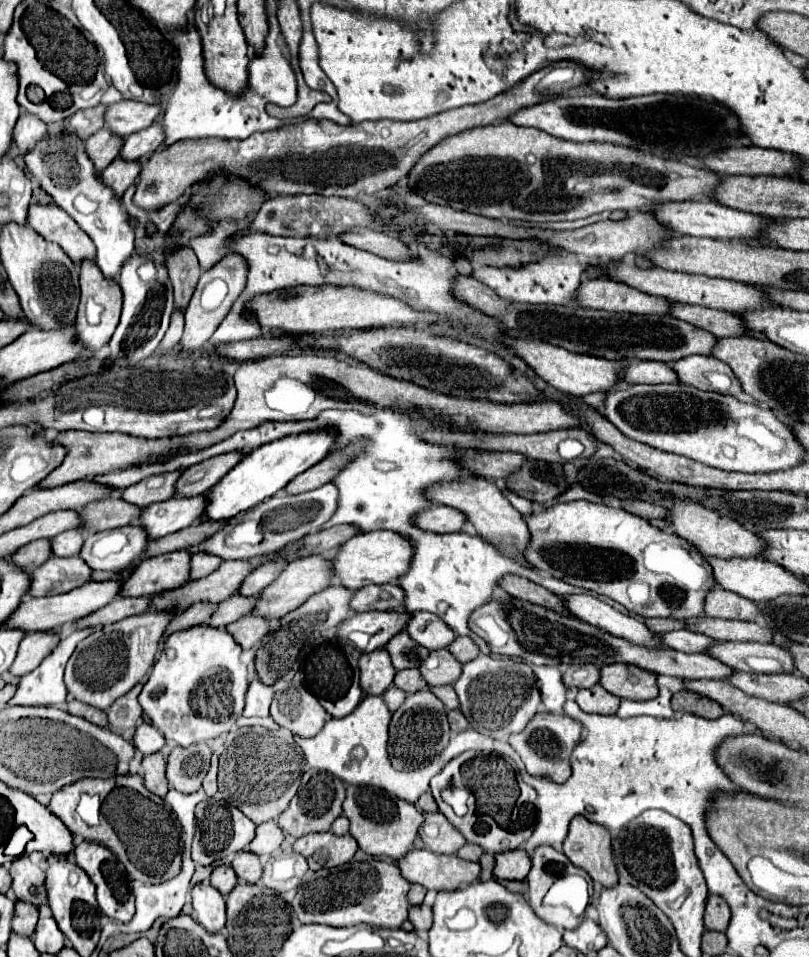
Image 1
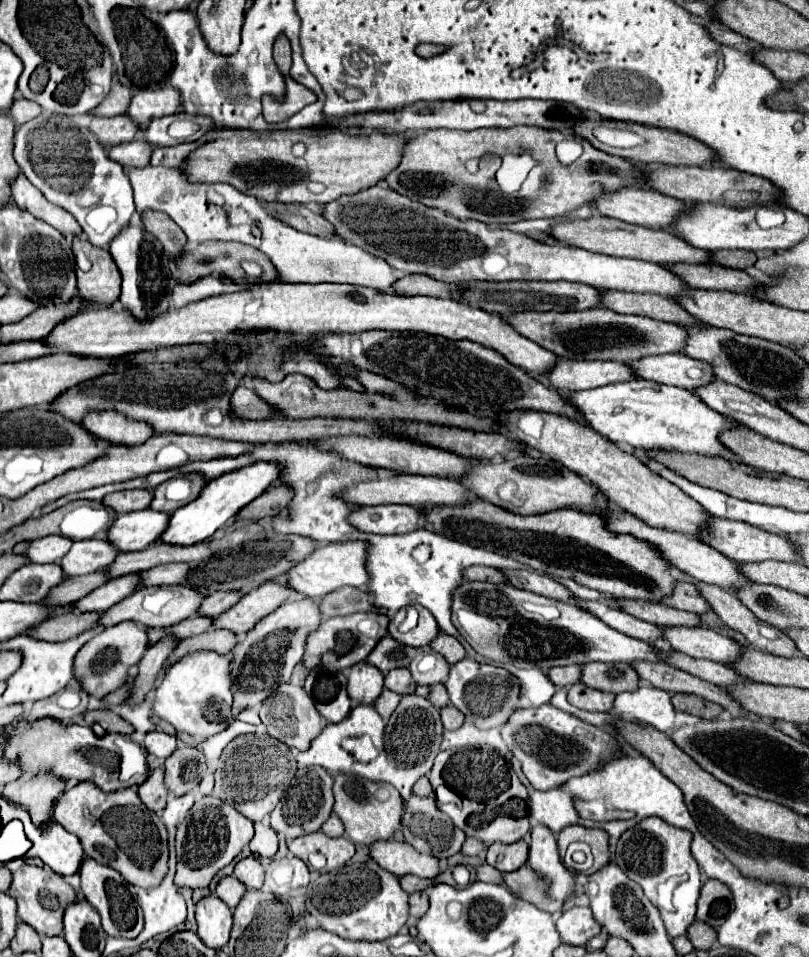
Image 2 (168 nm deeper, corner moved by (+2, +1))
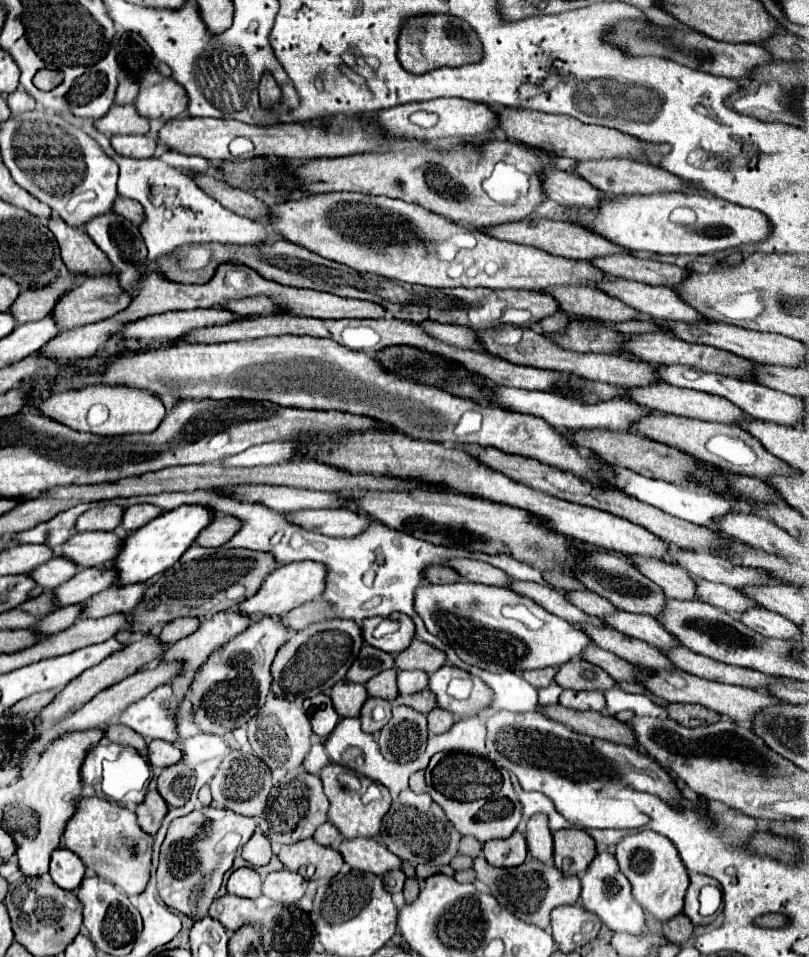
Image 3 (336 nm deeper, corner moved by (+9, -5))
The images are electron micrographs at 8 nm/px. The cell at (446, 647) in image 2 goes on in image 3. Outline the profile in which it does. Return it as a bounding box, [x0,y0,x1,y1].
[395,640,447,674]

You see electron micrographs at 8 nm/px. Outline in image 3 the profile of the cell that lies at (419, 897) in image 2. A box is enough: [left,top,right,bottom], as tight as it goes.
[403,878,419,902]

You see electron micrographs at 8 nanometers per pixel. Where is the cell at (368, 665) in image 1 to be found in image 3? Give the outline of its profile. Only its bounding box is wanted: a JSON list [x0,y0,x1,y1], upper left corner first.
[329,680,367,718]

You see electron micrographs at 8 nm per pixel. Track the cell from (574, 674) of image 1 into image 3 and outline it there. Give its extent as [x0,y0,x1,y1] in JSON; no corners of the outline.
[523,668,557,688]

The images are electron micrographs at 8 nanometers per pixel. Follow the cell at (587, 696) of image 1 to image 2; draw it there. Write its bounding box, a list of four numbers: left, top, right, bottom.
[568,682,614,712]

